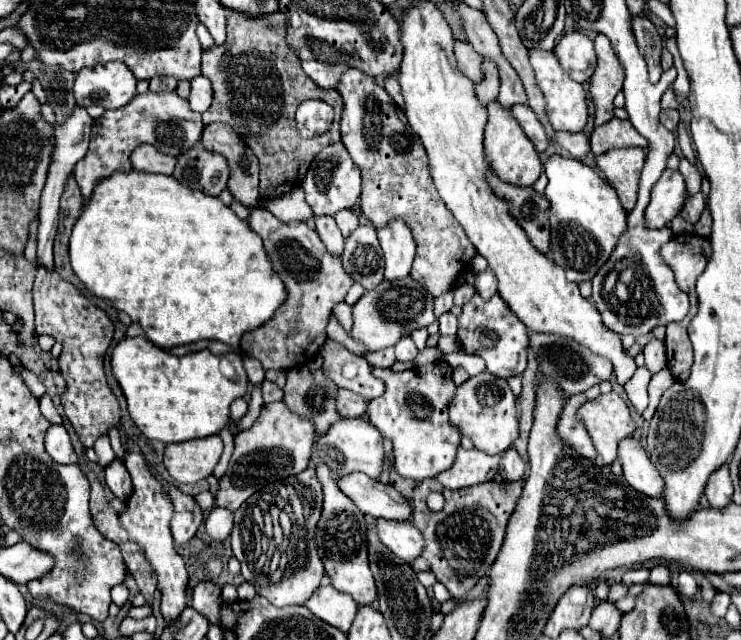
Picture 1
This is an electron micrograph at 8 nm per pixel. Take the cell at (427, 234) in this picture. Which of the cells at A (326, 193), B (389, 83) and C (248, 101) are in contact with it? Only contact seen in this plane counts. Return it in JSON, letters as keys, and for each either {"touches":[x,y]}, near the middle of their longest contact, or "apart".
{"A":{"touches":[357,166]},"B":{"touches":[391,96]},"C":{"touches":[341,113]}}

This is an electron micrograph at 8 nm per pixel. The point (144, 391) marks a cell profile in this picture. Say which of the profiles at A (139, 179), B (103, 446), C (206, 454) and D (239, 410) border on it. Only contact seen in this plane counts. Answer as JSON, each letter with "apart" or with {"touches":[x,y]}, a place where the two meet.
{"A":{"touches":[154,343]},"B":"apart","C":{"touches":[191,439]},"D":{"touches":[230,407]}}

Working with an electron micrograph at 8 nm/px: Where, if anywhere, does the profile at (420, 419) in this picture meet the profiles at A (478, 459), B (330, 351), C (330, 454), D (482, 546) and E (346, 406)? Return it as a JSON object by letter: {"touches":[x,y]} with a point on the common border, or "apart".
{"A":{"touches":[452,464]},"B":{"touches":[382,381]},"C":{"touches":[374,427]},"D":{"touches":[426,478]},"E":{"touches":[367,409]}}

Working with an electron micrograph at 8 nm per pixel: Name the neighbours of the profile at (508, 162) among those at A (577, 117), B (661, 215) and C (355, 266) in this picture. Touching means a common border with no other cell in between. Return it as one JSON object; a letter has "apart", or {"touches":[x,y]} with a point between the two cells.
{"A":"apart","B":"apart","C":"apart"}

